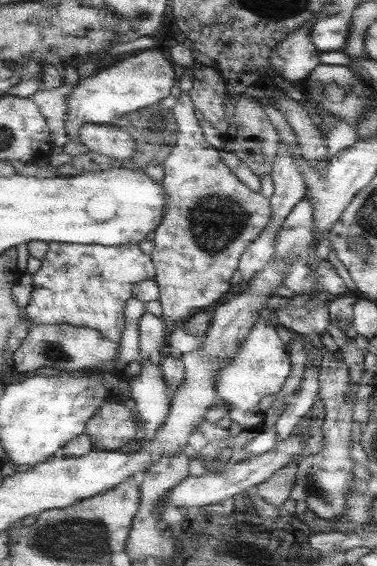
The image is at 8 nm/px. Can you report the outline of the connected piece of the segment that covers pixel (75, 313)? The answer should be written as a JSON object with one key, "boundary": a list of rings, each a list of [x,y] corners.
{"boundary":[[[50,243],[49,251],[41,267],[34,273],[34,290],[29,306],[25,309],[33,324],[70,324],[93,328],[103,333],[108,340],[120,344],[126,323],[125,309],[136,283],[155,280],[156,267],[151,255],[144,254],[138,244],[104,246],[100,244]]]}

